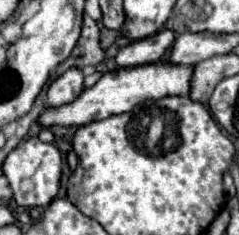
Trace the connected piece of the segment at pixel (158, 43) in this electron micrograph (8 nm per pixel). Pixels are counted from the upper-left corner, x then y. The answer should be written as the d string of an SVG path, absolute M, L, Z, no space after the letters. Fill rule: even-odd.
M162 29L144 39L136 39L118 51L116 63L120 67L138 67L148 63L158 63L166 55L172 41L174 41L174 33L168 29Z

